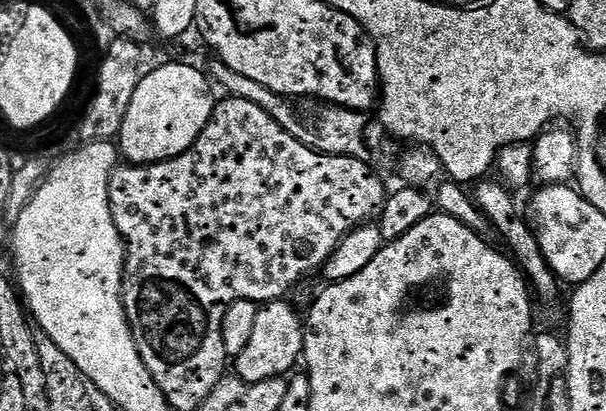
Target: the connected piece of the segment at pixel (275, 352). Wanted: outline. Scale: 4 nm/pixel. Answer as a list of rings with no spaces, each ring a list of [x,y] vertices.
[[[286,299],[273,300],[260,307],[257,314],[257,326],[253,326],[249,346],[233,360],[234,375],[238,376],[240,380],[250,384],[278,380],[286,377],[292,371],[290,368],[295,363],[297,365],[300,363],[303,354],[305,320],[302,315],[299,317],[287,303]]]

